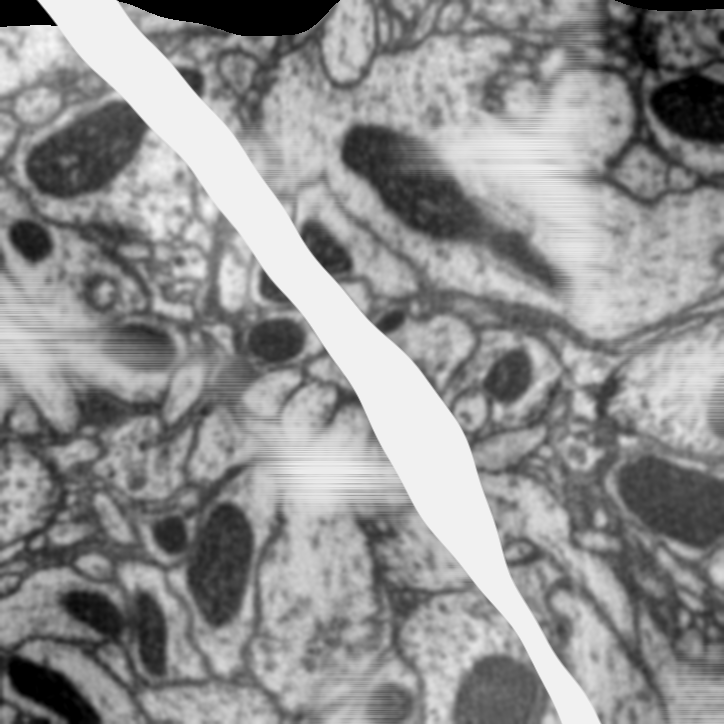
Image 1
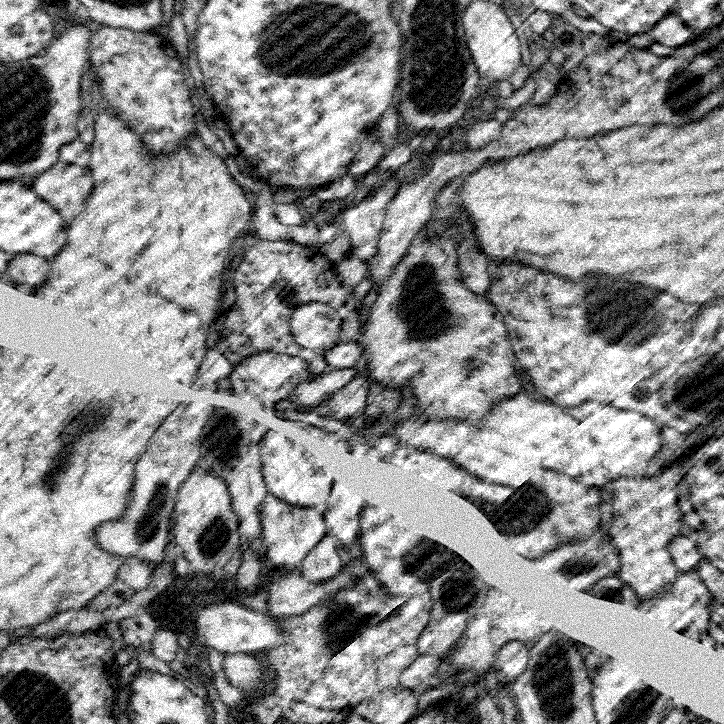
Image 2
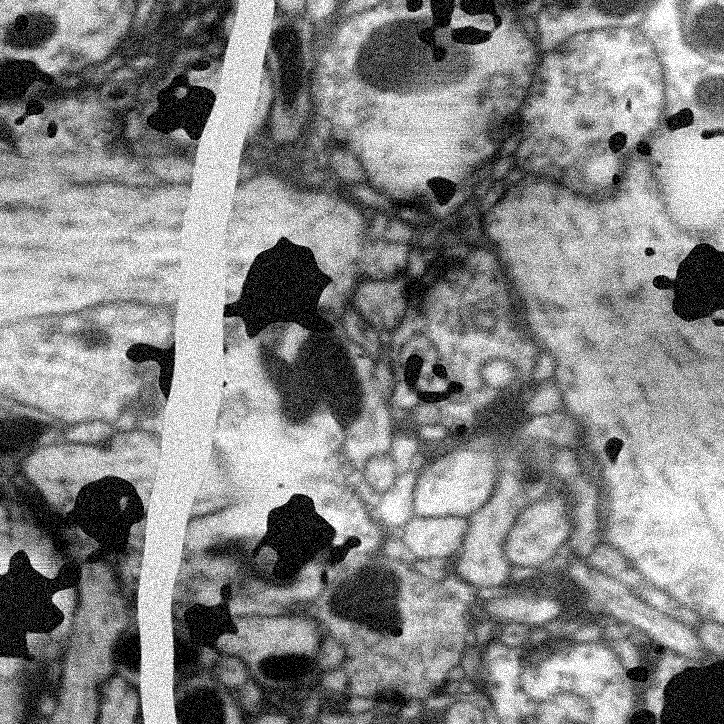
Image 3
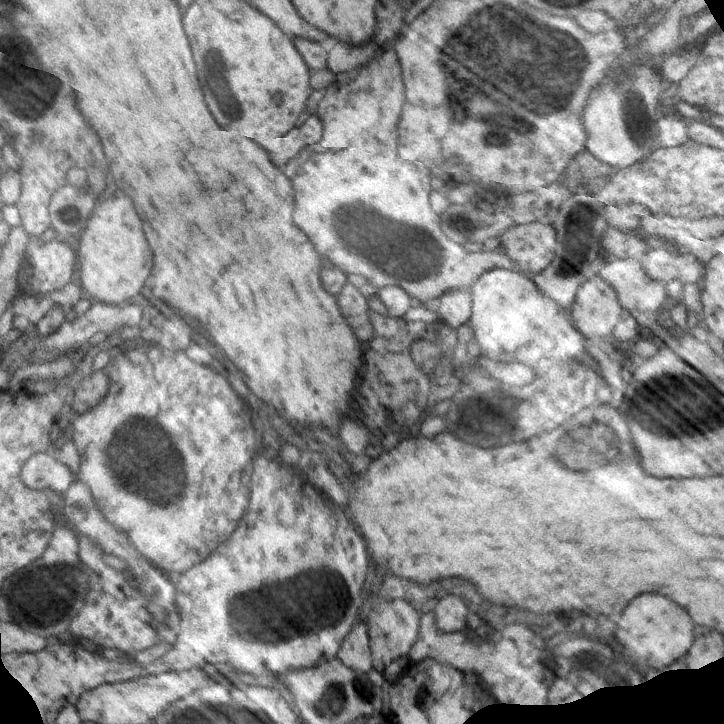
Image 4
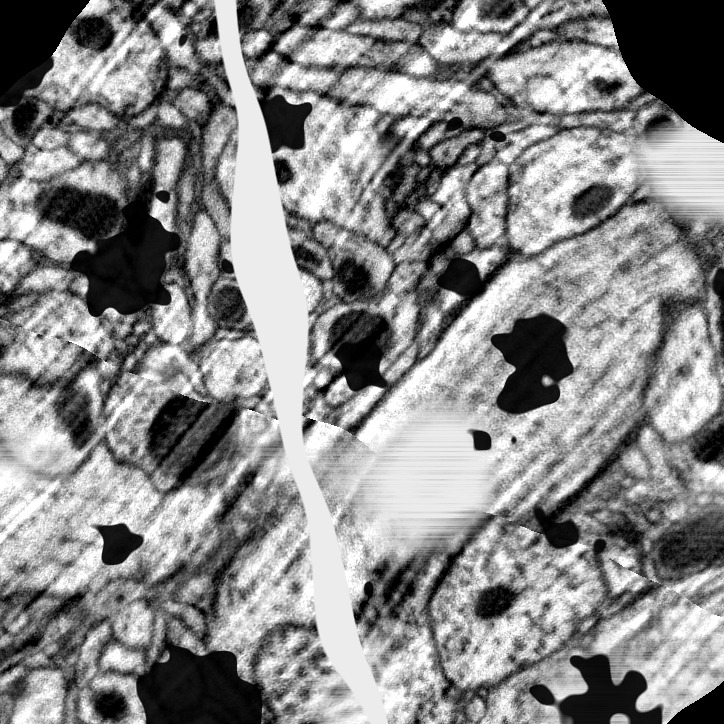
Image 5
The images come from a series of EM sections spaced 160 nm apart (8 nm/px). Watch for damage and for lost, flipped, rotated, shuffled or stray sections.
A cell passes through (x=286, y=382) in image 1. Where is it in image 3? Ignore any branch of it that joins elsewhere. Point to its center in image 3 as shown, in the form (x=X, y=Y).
(x=438, y=537)

